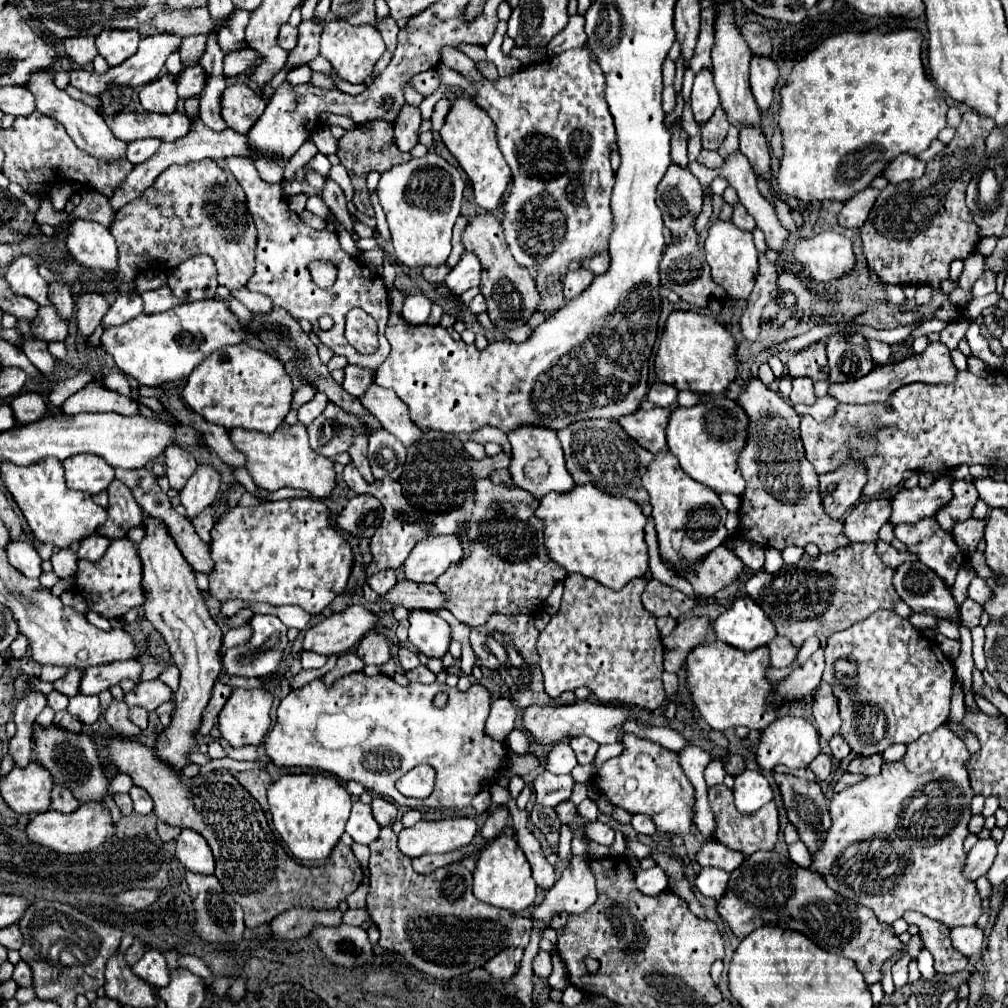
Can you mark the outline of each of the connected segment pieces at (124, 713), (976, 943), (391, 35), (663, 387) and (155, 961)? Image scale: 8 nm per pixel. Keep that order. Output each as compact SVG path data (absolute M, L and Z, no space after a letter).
M112 700L110 706L104 712L104 720L112 726L114 732L118 732L120 736L128 736L134 738L140 734L140 728L136 728L130 720L128 720L128 706L124 700Z
M978 926L952 928L950 930L950 940L952 940L952 946L968 958L972 958L972 956L976 956L978 952L984 950L984 934Z
M386 18L384 22L378 22L376 28L382 32L382 38L384 38L384 44L388 50L394 50L396 48L396 36L398 36L398 26L396 26L396 20L392 18Z
M652 384L650 386L650 392L648 392L648 400L654 402L656 406L672 406L676 404L676 398L678 398L678 390L676 388L670 388L670 384Z
M148 950L134 966L132 966L132 972L148 982L152 988L164 988L170 980L168 976L168 966L166 966L166 958L158 952L158 950Z

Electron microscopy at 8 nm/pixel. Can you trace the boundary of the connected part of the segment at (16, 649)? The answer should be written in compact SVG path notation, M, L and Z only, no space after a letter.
M19 634L16 640L12 642L9 649L15 659L22 659L26 656L28 646L28 639L24 635Z

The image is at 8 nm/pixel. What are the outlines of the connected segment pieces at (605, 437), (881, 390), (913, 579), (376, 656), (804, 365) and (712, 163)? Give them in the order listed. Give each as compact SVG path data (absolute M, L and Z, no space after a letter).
M582 420L564 428L564 432L558 432L558 438L564 448L566 468L578 486L594 484L598 490L608 492L612 496L624 496L638 504L646 504L640 508L646 516L650 516L648 492L642 488L640 480L648 472L648 466L654 456L640 444L636 444L636 440L632 440L616 420Z
M942 342L930 344L924 354L904 358L896 364L880 364L876 366L868 376L860 380L850 380L844 384L830 384L828 396L836 398L838 402L848 402L848 404L866 404L866 402L884 402L892 392L898 388L910 384L910 382L926 382L926 384L948 384L956 378L956 366L952 364L950 350Z
M918 560L904 562L896 568L894 588L912 612L932 610L932 616L958 622L958 604L954 602L950 588L944 588L940 578Z
M376 630L366 632L366 636L358 642L358 656L362 658L364 664L382 666L384 662L388 662L392 658L392 654L390 654L390 644L388 644L386 636Z
M816 342L812 346L808 346L806 350L798 352L796 356L792 356L786 364L788 374L792 378L796 376L808 376L814 382L816 380L828 380L828 364L826 364L826 344L824 342Z
M702 149L697 157L697 161L710 169L717 168L722 165L722 158L718 156L717 151Z

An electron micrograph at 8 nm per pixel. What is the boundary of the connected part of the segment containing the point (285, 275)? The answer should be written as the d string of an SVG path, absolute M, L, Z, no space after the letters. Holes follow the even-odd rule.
M226 158L226 164L228 164L228 170L236 176L238 184L244 188L246 198L248 198L248 212L252 212L252 218L256 220L256 228L258 228L256 272L254 272L252 280L246 284L246 288L252 292L260 292L264 296L270 296L276 306L288 310L296 318L308 320L312 324L312 332L320 338L320 342L330 346L334 350L334 354L344 356L348 360L348 364L376 372L378 366L386 360L386 356L390 352L390 344L384 338L384 328L386 328L386 320L390 314L390 304L388 304L388 290L382 282L382 276L368 270L368 266L364 262L350 258L350 254L340 248L338 234L334 230L330 230L330 228L314 230L314 228L306 226L298 218L298 214L294 214L288 208L288 202L282 194L280 184L264 182L252 160ZM314 260L328 260L338 266L338 278L332 288L320 290L312 282L312 276L308 272L308 264ZM352 308L362 308L378 324L380 348L370 356L358 354L344 338L344 318ZM322 314L330 314L334 320L334 326L326 332L320 330L320 326L318 326L318 318Z

